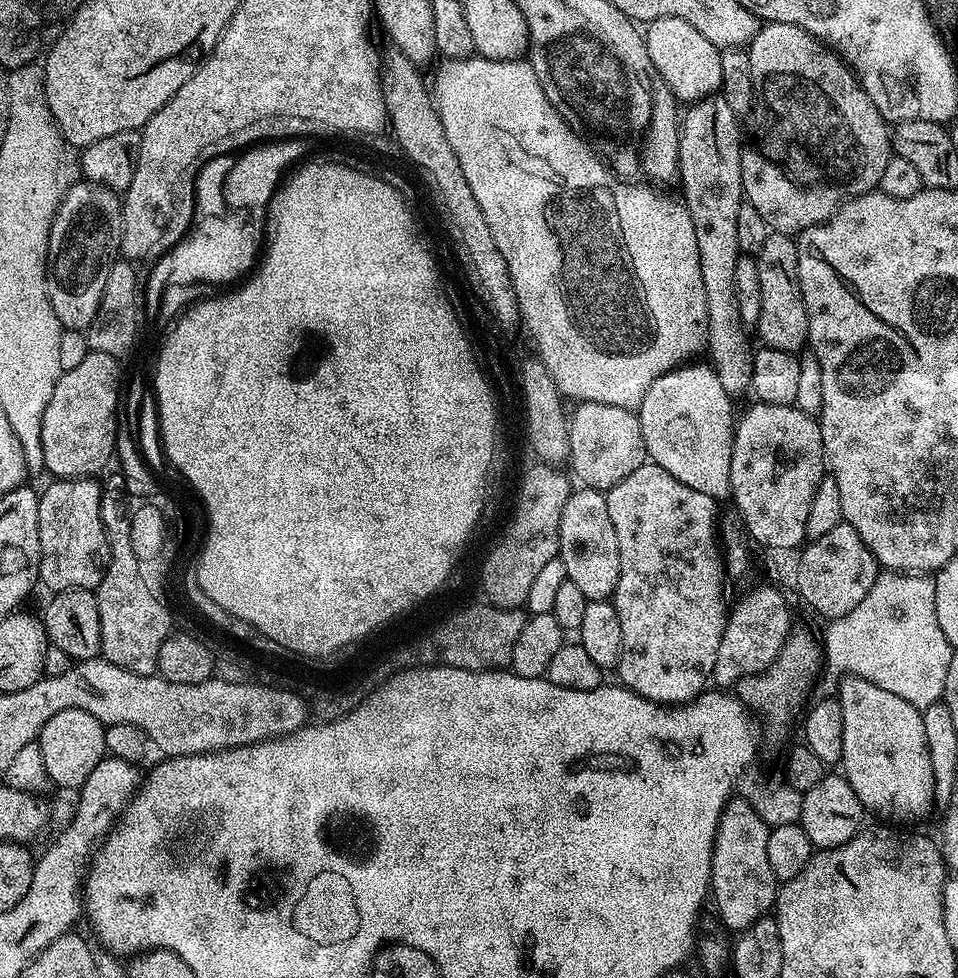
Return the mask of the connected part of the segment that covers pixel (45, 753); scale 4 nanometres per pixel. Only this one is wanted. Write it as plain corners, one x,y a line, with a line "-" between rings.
62,710
54,714
46,726
42,726
38,743
42,750
42,758
46,762
46,774
53,785
60,788
72,788
79,790
90,778
94,766
98,766
100,760
105,759
104,729
94,714
86,714
86,710

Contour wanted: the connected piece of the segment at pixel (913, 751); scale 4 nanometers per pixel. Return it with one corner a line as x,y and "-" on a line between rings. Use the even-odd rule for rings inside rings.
847,673
840,679
836,699
842,706
843,758
840,766
844,778
850,782
851,789
862,802
865,811
886,819
883,821
887,823
903,824
902,822
914,822
924,817
929,809
933,809
934,801
933,771
930,770
929,751
926,750
921,709
912,706
900,695
874,686
872,682
852,673

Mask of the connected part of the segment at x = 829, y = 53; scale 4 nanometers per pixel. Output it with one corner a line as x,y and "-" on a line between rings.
765,23
757,31
756,37
747,45
746,51
750,58
750,78
754,82
754,96
752,110
746,116
746,135
743,137
740,150
742,186
744,187
744,200
750,206
754,206
754,210
758,210
762,218
766,218
769,229
773,232
789,234
805,232
807,228
813,228
831,220
848,201
855,200
858,196
865,196
868,192
877,191
882,178
882,170
886,170
886,162
894,154
893,141
890,139
888,121
882,118
878,106
870,102
870,94
866,94
855,72
836,55
833,49
825,46
815,36
811,36
806,29
799,28
797,24

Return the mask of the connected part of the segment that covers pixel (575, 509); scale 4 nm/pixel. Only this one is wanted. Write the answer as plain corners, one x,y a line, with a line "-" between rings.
580,486
568,497
566,506
562,506
558,559
566,566
568,580
574,582
589,601
615,597
620,573
618,534
614,534
614,522
610,522
605,493

